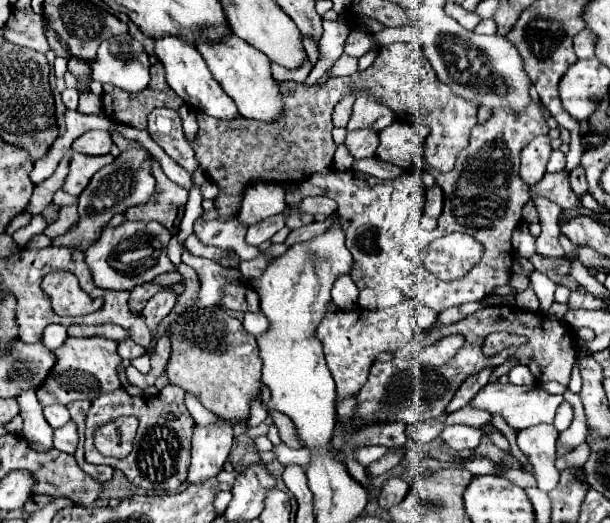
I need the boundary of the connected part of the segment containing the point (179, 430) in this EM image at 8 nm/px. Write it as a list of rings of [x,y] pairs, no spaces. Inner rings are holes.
[[[166,386],[162,392],[150,398],[132,398],[124,394],[124,390],[114,390],[112,394],[102,394],[92,402],[92,408],[86,418],[86,444],[84,444],[84,458],[90,464],[105,464],[118,468],[124,472],[124,476],[144,488],[144,490],[178,490],[186,478],[188,478],[188,464],[190,464],[190,438],[192,438],[192,426],[194,420],[188,414],[184,406],[184,390],[178,390],[178,386]],[[120,416],[136,416],[138,418],[138,434],[134,438],[134,450],[128,458],[116,460],[102,456],[94,448],[94,426],[112,422]]]

